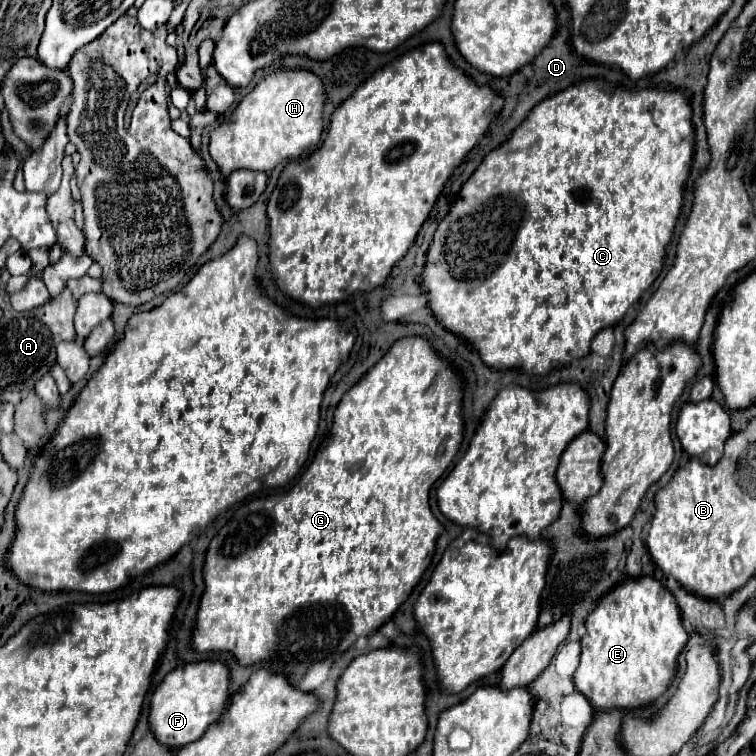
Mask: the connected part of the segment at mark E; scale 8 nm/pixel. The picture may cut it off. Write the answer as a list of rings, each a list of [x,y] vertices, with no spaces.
[[[638,578],[618,584],[604,598],[600,598],[594,612],[586,618],[586,634],[580,644],[582,654],[580,666],[574,674],[574,684],[596,712],[608,712],[616,708],[642,708],[656,702],[668,690],[676,674],[678,656],[688,644],[688,632],[682,626],[674,596],[658,580]]]

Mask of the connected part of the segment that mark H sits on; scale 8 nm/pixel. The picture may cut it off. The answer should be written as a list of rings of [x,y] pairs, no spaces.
[[[280,68],[278,72],[268,74],[250,94],[246,94],[244,100],[238,104],[238,108],[222,126],[212,130],[210,156],[220,166],[224,176],[240,168],[272,172],[278,164],[284,164],[286,160],[296,160],[318,146],[324,130],[324,120],[322,120],[324,104],[326,104],[326,90],[322,86],[322,80],[314,72],[302,70],[302,68],[296,68],[296,70]]]

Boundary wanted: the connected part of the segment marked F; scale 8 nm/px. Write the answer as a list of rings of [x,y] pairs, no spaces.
[[[220,660],[192,662],[172,670],[156,688],[150,702],[150,724],[154,736],[170,748],[180,748],[198,740],[210,724],[218,720],[218,714],[222,714],[222,706],[226,706],[230,698],[228,684],[230,668]]]

